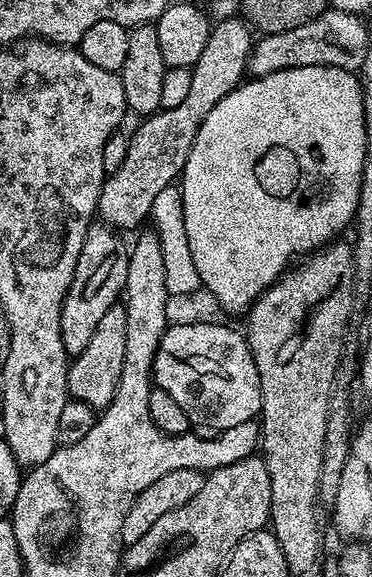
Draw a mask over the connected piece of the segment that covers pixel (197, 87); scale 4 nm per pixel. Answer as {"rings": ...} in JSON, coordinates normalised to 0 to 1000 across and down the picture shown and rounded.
{"rings":[[[645,28],[616,29],[570,45],[562,52],[556,81],[546,81],[546,95],[519,114],[513,151],[492,179],[481,185],[433,189],[392,201],[368,225],[355,225],[341,269],[331,276],[320,296],[285,305],[266,352],[261,376],[280,388],[317,399],[366,399],[403,381],[417,343],[438,324],[468,319],[497,295],[503,276],[513,269],[513,255],[524,248],[524,234],[535,234],[535,220],[546,220],[546,206],[567,199],[567,185],[589,179],[640,147],[661,139],[669,102],[680,97],[685,57],[667,36]]]}

